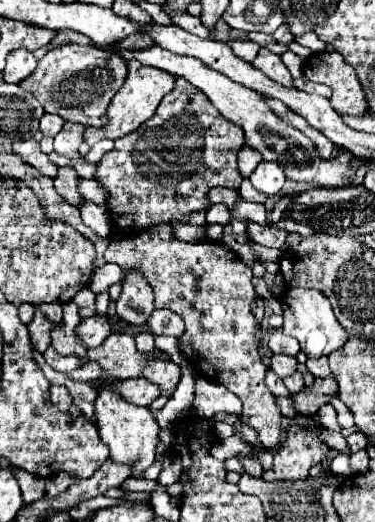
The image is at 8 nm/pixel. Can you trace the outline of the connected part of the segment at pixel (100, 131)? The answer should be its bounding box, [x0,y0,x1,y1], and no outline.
[85,61,175,145]

